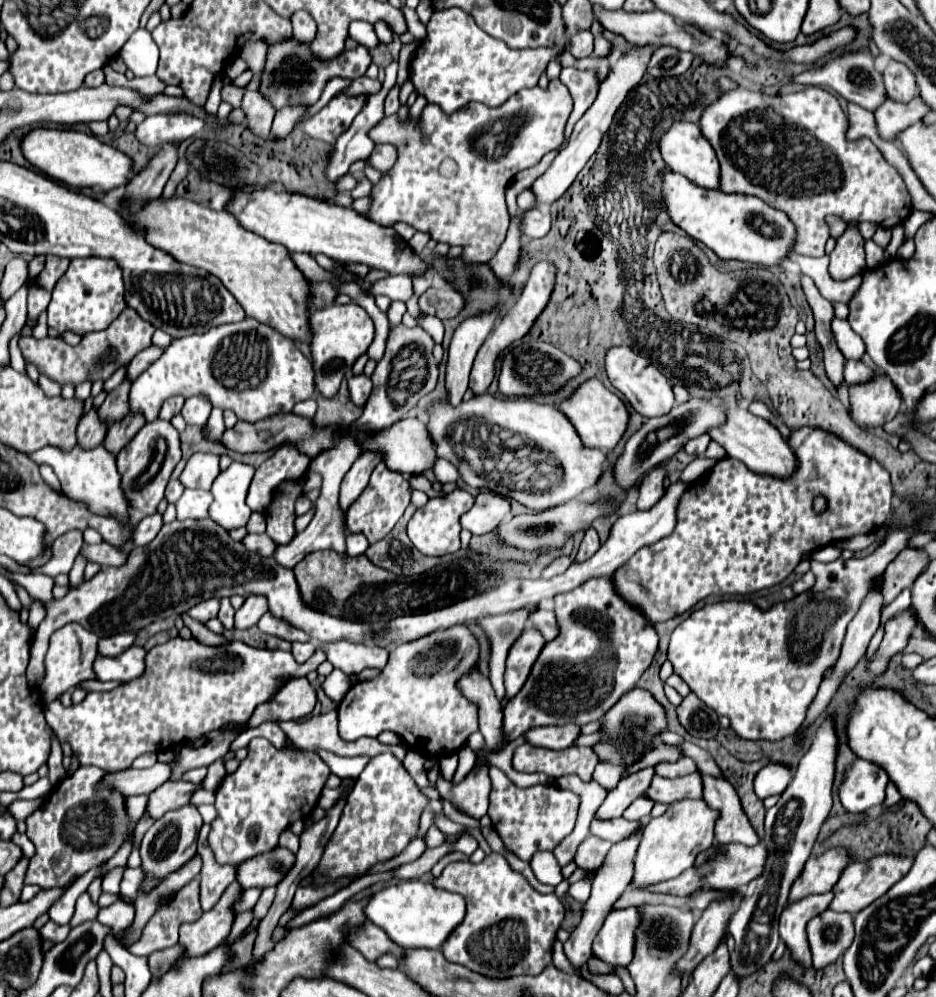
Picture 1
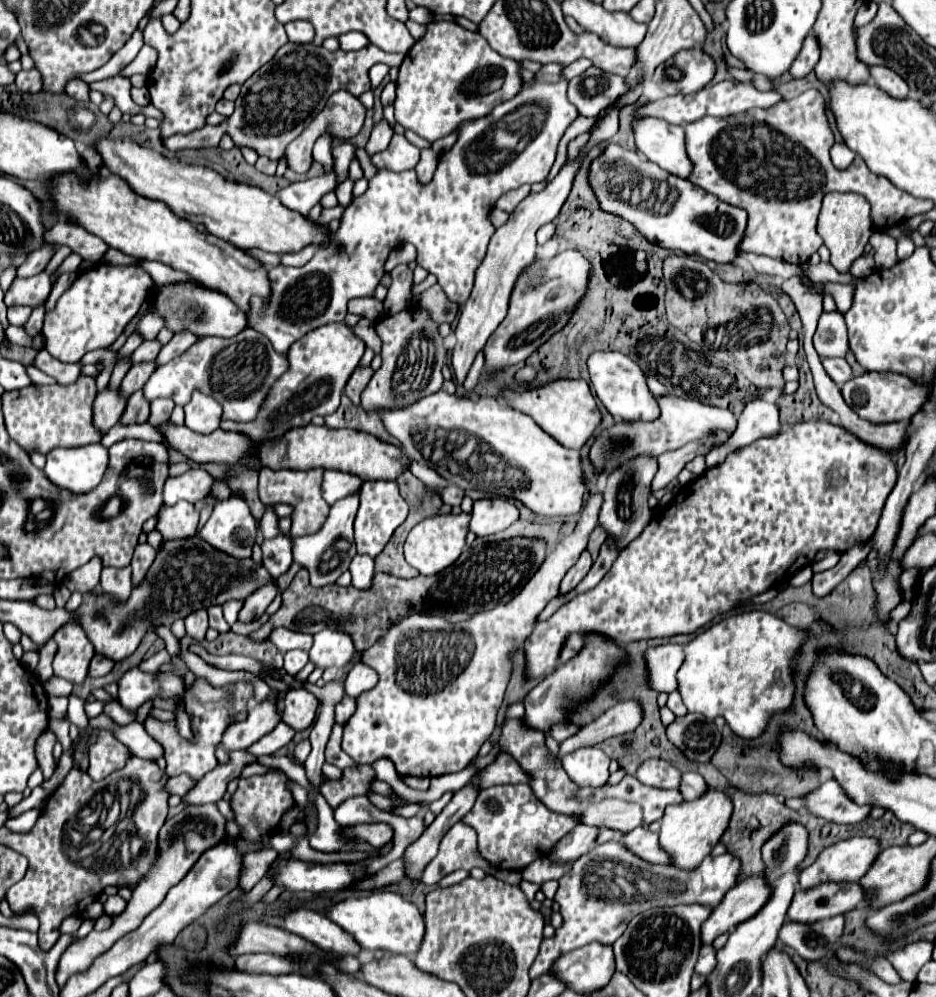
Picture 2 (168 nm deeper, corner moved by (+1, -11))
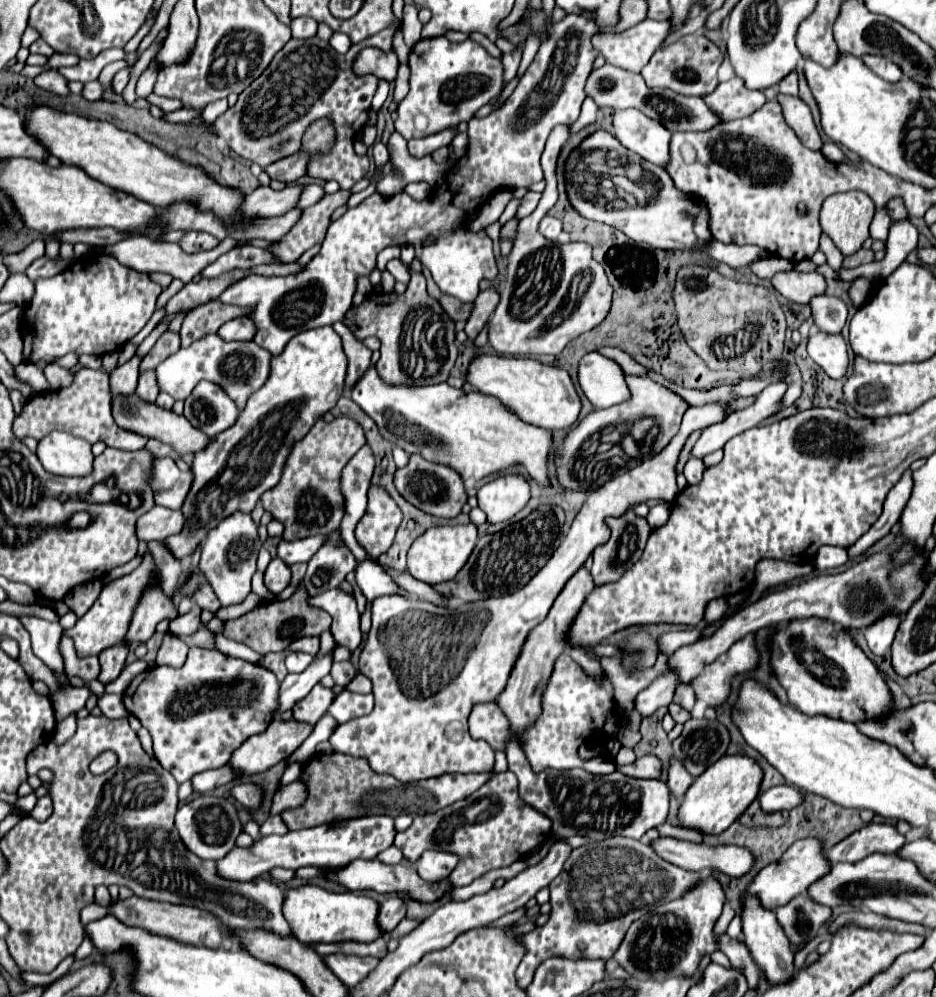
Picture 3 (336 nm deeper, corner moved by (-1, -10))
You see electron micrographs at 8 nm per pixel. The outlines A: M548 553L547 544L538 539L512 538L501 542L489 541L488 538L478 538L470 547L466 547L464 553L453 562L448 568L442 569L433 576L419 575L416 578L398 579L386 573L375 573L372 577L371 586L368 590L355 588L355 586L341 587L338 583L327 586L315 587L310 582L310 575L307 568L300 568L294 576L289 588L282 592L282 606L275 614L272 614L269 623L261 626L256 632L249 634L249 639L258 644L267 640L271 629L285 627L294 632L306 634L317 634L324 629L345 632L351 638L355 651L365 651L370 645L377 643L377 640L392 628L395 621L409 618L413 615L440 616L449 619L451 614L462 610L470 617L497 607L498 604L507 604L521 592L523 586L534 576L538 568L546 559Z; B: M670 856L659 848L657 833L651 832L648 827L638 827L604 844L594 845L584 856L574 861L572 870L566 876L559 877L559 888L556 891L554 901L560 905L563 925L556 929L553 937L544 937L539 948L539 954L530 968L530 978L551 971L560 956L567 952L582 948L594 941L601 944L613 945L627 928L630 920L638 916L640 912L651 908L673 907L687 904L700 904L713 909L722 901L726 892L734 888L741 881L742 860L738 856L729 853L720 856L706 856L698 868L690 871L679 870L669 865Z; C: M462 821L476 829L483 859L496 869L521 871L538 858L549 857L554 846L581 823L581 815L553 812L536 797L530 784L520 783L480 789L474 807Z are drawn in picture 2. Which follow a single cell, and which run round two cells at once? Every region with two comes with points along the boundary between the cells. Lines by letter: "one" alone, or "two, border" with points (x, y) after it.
A: one
B: two, border (618, 837), (618, 840), (639, 858), (668, 865)
C: one

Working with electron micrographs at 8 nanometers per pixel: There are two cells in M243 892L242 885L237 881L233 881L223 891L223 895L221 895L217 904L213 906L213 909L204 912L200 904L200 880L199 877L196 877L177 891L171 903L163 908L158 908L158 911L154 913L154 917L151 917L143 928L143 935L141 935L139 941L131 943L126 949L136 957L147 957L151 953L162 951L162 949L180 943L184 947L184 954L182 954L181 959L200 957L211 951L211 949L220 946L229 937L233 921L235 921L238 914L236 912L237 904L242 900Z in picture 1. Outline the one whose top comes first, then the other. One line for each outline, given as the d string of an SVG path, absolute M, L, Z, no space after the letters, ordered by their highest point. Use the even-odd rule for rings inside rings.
M196 877L177 891L171 903L158 908L143 928L139 941L131 943L126 949L136 957L147 957L151 953L170 948L178 943L180 925L196 921L203 913L200 880Z
M233 881L221 895L213 909L199 919L180 925L178 943L184 947L181 959L200 957L218 947L229 937L237 916L237 904L242 900L244 888Z

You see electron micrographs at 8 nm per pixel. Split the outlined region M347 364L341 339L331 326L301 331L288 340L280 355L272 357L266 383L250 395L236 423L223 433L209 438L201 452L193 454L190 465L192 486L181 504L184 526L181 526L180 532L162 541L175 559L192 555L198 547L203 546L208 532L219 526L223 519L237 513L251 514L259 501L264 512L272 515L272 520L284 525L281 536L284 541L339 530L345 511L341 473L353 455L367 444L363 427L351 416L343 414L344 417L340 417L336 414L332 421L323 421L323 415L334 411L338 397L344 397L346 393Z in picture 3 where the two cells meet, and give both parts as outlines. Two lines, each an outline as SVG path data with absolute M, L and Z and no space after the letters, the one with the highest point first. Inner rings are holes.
M331 326L301 331L299 335L294 335L288 340L280 355L272 357L266 383L250 395L244 410L239 412L236 423L223 433L209 438L201 452L193 454L194 458L190 465L192 486L189 487L188 495L181 504L184 526L181 526L180 532L162 541L175 559L180 560L192 555L198 547L203 546L208 532L219 526L228 516L237 513L251 514L257 502L261 500L262 494L280 482L292 448L306 437L317 421L323 420L324 414L334 411L334 405L340 395L344 397L347 364L341 339Z
M336 414L332 421L317 421L306 437L292 448L280 482L261 496L264 512L267 511L272 515L272 520L284 525L281 536L284 541L290 542L339 530L345 511L341 473L353 455L367 444L363 427L351 416L343 416Z

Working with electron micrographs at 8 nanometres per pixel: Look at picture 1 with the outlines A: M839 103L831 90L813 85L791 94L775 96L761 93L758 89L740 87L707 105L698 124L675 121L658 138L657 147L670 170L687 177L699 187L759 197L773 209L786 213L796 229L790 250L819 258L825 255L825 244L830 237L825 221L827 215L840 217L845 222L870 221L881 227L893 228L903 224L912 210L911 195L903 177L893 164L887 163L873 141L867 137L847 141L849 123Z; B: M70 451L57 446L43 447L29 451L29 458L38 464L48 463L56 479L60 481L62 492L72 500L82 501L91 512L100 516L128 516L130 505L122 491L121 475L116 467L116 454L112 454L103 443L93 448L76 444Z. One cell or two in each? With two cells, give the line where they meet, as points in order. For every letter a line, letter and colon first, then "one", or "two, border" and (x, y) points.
A: two, border (698, 124), (698, 129), (709, 142), (717, 158), (719, 188)
B: one

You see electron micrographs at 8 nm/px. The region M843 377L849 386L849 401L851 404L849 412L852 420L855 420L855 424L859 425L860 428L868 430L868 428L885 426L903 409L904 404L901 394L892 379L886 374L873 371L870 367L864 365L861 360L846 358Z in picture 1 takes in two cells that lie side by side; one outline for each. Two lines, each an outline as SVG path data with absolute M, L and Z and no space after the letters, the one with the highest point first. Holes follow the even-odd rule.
M846 358L846 365L843 369L844 381L848 385L856 385L869 381L873 376L877 374L877 371L873 371L867 365L864 365L861 360Z
M877 372L869 381L848 386L849 412L862 429L885 426L903 409L901 394L886 374Z

